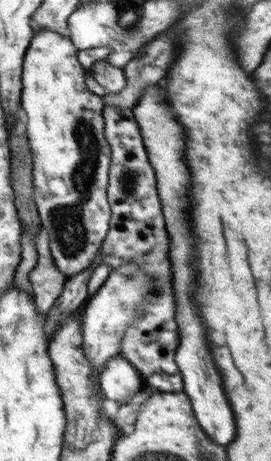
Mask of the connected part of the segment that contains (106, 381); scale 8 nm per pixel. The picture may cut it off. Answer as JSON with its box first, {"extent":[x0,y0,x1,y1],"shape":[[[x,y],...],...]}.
{"extent":[99,354,144,403],"shape":[[[120,354],[108,359],[99,383],[103,396],[117,403],[126,403],[144,387],[142,376]]]}

